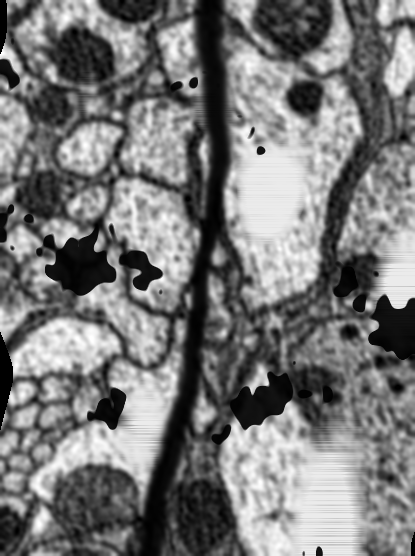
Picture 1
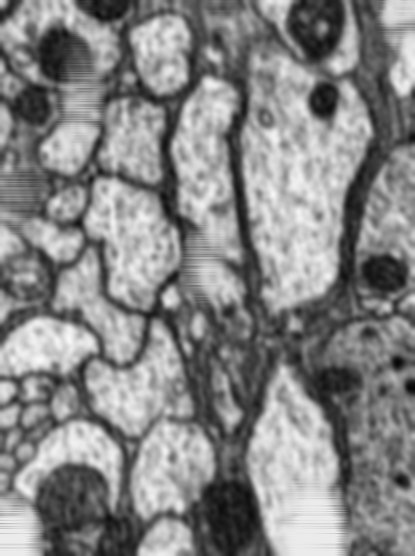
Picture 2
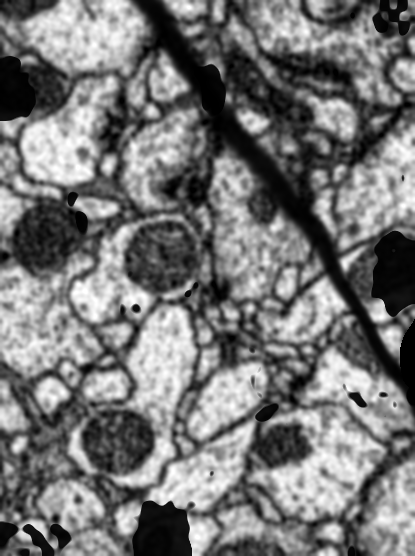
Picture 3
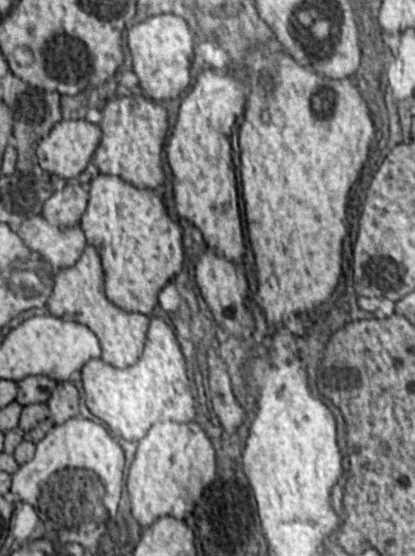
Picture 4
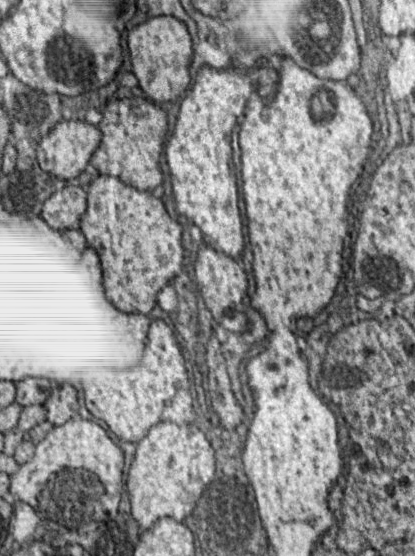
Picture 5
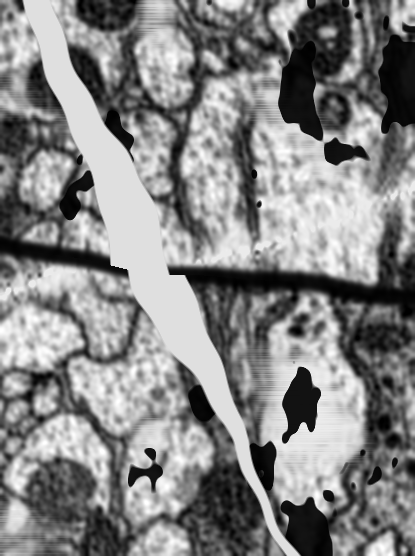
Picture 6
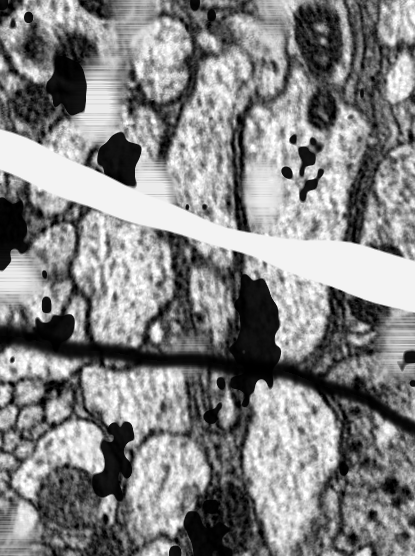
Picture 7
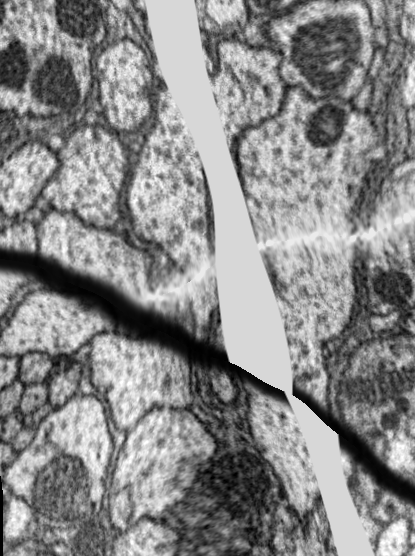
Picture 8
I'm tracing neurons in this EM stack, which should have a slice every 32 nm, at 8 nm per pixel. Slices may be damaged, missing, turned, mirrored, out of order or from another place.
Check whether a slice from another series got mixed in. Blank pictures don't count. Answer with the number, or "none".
3

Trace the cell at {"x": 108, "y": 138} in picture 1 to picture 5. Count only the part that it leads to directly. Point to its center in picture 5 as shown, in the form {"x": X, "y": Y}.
{"x": 65, "y": 153}

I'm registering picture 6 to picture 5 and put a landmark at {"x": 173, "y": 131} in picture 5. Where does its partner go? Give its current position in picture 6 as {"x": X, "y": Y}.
{"x": 184, "y": 137}

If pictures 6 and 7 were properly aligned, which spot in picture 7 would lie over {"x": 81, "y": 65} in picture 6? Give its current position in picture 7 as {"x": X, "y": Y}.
{"x": 80, "y": 49}

